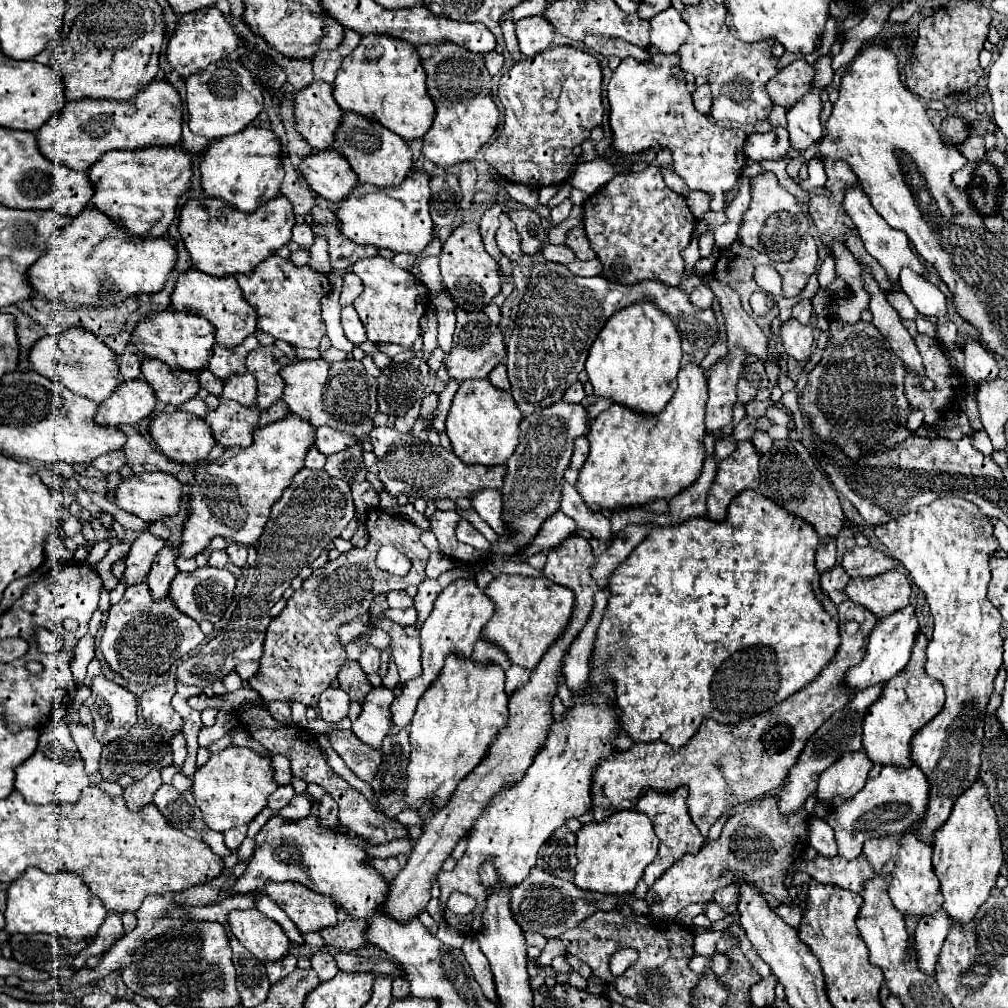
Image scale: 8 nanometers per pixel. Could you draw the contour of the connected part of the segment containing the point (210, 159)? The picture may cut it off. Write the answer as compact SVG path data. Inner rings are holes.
M249 125L241 133L211 141L205 149L201 169L201 185L209 197L223 199L243 213L257 211L269 199L275 199L281 191L283 181L283 161L281 143L271 129L261 129Z

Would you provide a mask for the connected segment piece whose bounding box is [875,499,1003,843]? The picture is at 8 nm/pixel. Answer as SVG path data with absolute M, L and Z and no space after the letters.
M937 499L935 503L921 507L901 519L893 519L885 525L875 527L877 539L887 547L887 553L903 563L909 571L915 585L925 593L931 615L935 617L935 629L931 643L927 647L927 663L925 671L929 677L935 677L943 683L947 701L941 713L919 731L913 741L913 763L923 769L931 783L929 809L921 827L917 827L917 837L925 843L931 843L933 833L947 821L955 799L965 793L979 777L979 755L981 755L981 739L983 725L987 715L987 703L993 693L993 679L1003 659L1003 639L1001 639L1001 613L987 599L987 585L991 579L989 557L999 547L993 535L993 523L987 515L979 511L977 505L963 499Z

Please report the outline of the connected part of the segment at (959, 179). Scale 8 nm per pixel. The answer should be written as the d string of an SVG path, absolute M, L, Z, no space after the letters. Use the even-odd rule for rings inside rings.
M969 161L961 171L955 171L953 173L953 185L957 185L957 187L963 187L963 185L969 185L969 181L971 181L971 177L973 177L973 169L975 169L977 165L973 163L973 161Z

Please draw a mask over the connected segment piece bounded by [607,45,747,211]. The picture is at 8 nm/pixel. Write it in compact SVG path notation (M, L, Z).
M651 45L647 47L649 51L649 61L637 61L637 59L623 59L617 71L613 73L609 87L607 87L607 99L611 105L609 121L613 129L613 147L625 153L637 153L649 147L667 147L673 153L673 169L685 179L689 189L705 191L711 195L711 209L723 211L725 207L725 193L729 193L745 165L745 155L743 155L743 143L747 135L739 129L725 129L719 127L715 121L711 121L707 115L699 113L693 105L693 97L687 91L687 81L685 81L685 71L679 67L679 55L661 55L661 53L651 53Z

